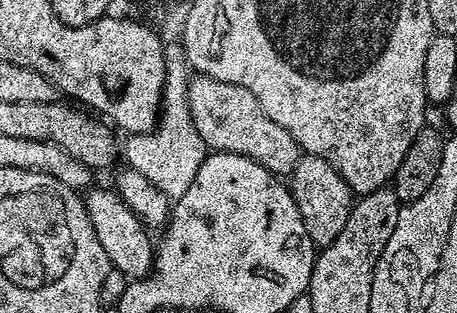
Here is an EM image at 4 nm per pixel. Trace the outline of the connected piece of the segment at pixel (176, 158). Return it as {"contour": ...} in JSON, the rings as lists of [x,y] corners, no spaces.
{"contour":[[[180,41],[166,43],[164,60],[164,100],[157,127],[151,133],[128,135],[124,139],[126,142],[123,142],[123,158],[126,158],[126,165],[130,169],[147,176],[147,180],[155,184],[169,199],[176,200],[191,186],[203,160],[208,157],[209,149],[193,125],[189,102],[191,67],[186,60],[185,47]]]}

